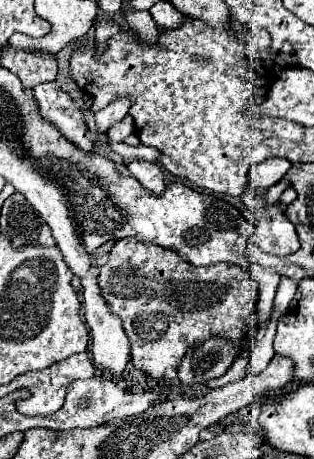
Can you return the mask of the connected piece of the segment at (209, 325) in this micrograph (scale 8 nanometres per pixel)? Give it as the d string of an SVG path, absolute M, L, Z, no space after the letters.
M125 237L113 245L109 261L99 271L99 287L109 309L123 321L123 327L131 339L131 359L135 367L151 377L163 377L167 367L177 369L187 347L195 341L205 341L211 335L241 341L247 333L247 321L259 301L257 281L239 265L215 263L211 267L193 267L175 251L163 249L155 243L137 241L135 237Z

